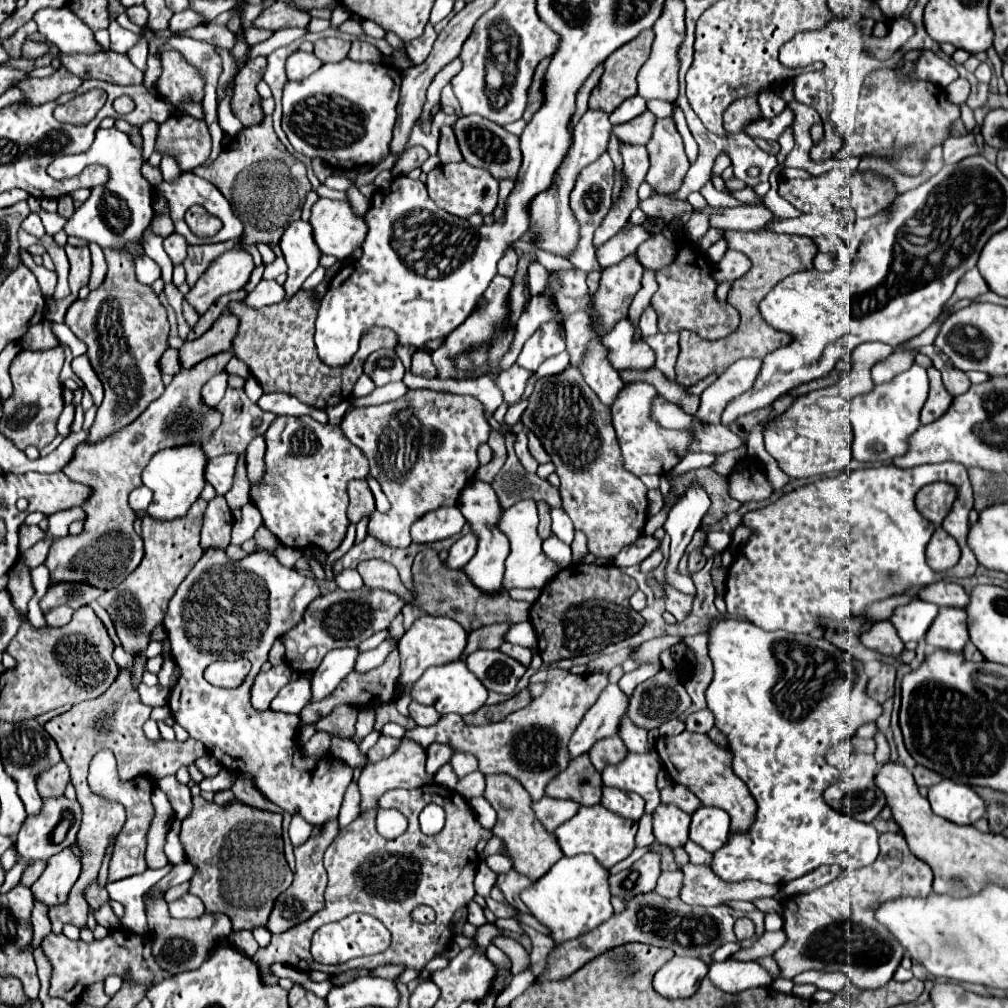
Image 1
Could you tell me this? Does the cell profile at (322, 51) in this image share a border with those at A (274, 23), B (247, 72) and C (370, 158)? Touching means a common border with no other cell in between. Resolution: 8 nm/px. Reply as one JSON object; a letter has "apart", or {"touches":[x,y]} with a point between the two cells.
{"A":"apart","B":"apart","C":{"touches":[335,62]}}

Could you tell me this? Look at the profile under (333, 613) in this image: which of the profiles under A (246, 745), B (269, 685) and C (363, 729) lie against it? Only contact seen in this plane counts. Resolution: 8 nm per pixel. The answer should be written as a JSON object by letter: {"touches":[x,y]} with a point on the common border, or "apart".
{"A":{"touches":[301,617]},"B":{"touches":[291,667]},"C":"apart"}

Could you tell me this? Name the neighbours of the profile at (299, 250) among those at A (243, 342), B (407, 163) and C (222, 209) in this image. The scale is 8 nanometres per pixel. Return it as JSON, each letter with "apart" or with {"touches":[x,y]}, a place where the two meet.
{"A":{"touches":[292,294]},"B":"apart","C":"apart"}

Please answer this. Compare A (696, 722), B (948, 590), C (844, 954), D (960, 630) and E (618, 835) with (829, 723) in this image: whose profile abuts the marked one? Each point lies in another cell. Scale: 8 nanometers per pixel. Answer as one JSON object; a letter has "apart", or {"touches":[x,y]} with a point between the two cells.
{"A":{"touches":[712,715]},"B":"apart","C":{"touches":[877,855]},"D":"apart","E":"apart"}

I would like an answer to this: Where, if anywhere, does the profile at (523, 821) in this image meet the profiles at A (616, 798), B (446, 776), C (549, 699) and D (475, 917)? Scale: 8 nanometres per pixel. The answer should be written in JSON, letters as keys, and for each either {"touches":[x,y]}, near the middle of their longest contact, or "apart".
{"A":"apart","B":"apart","C":{"touches":[516,779]},"D":"apart"}

